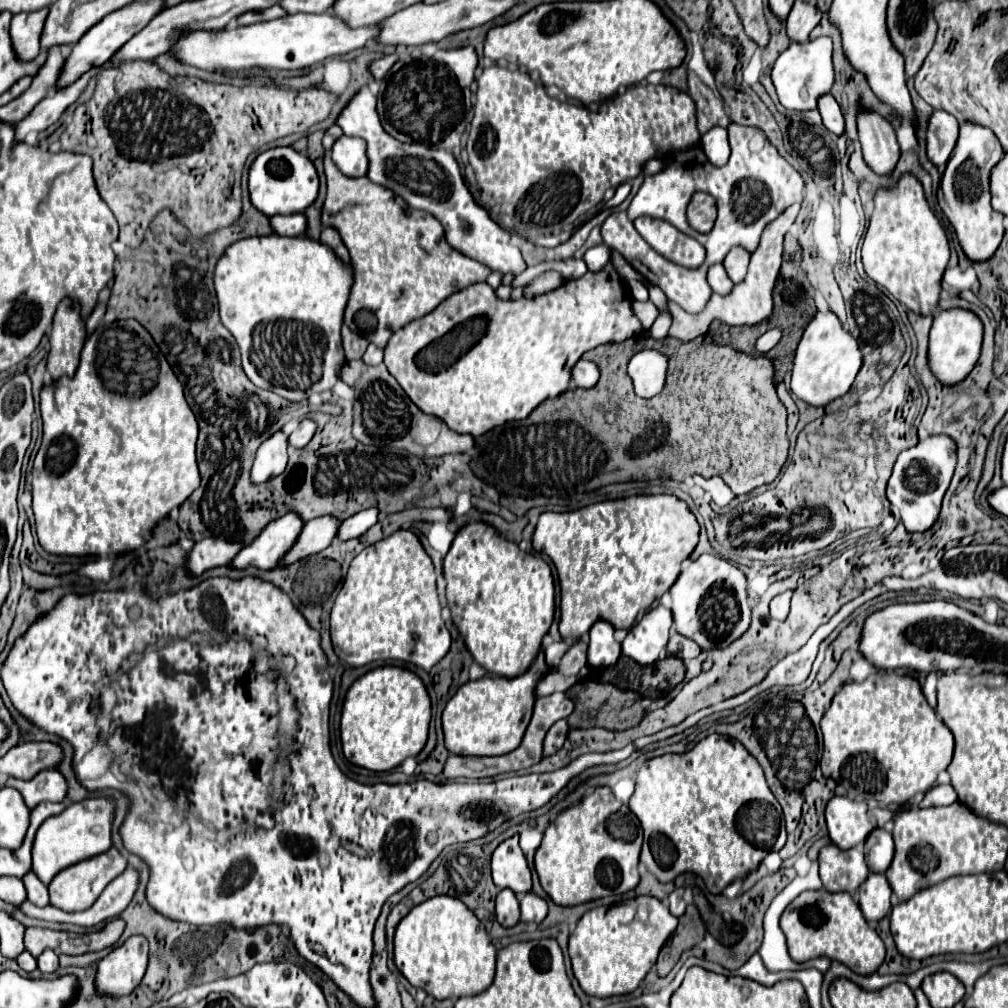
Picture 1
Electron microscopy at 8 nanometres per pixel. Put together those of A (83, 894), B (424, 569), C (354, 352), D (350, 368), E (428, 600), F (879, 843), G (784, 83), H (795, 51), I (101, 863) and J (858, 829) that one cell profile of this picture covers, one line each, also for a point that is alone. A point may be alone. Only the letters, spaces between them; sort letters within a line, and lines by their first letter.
A I
B E
C
D
F
G H
J

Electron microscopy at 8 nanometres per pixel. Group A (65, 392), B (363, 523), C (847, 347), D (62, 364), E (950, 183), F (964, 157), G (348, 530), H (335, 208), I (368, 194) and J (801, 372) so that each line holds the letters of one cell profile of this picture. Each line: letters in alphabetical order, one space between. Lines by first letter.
A
B G
C J
D
E F
H I

